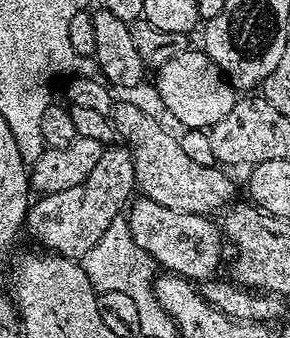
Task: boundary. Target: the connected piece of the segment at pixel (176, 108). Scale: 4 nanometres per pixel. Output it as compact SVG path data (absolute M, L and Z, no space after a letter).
M187 49L178 51L176 57L164 61L156 69L156 84L161 100L168 105L168 110L182 121L189 129L209 129L232 110L236 98L235 88L231 87L229 79L222 70L206 56L205 50Z

